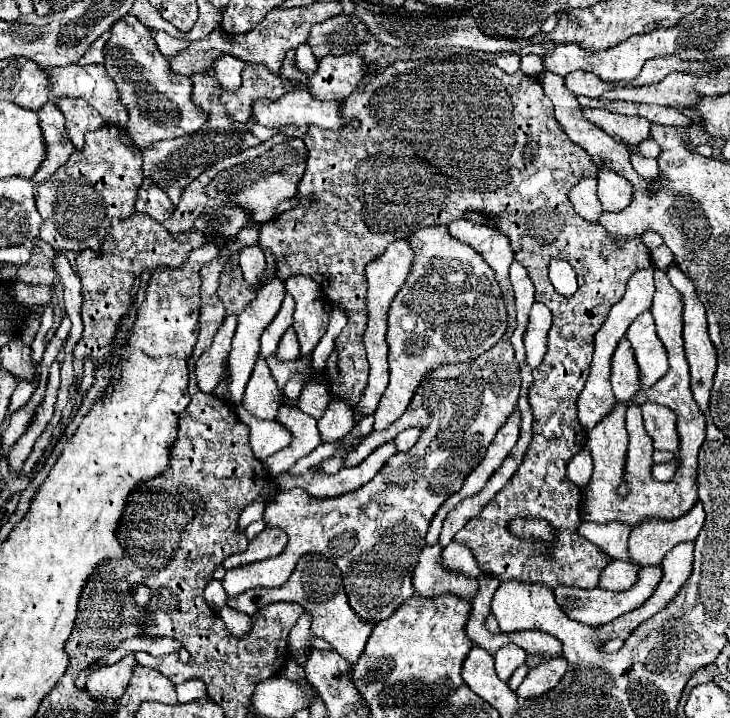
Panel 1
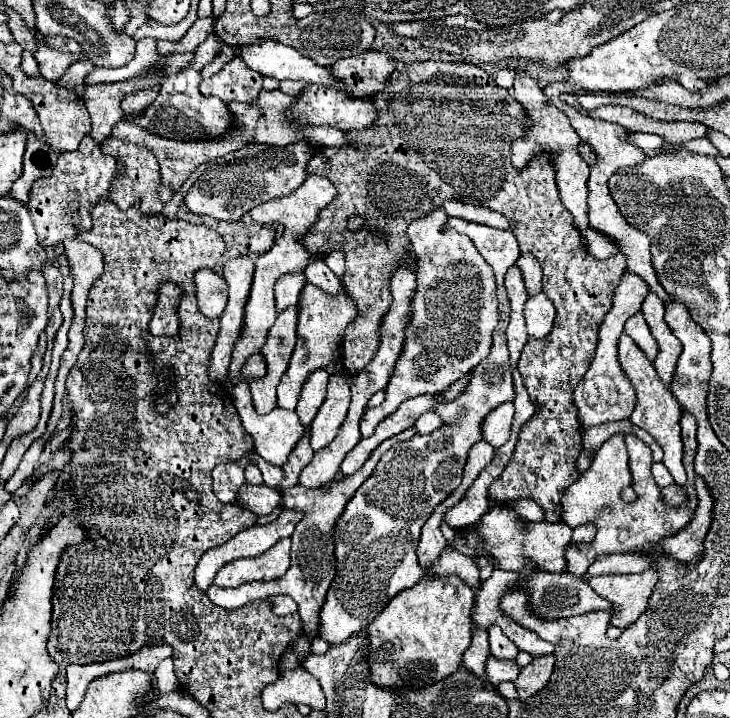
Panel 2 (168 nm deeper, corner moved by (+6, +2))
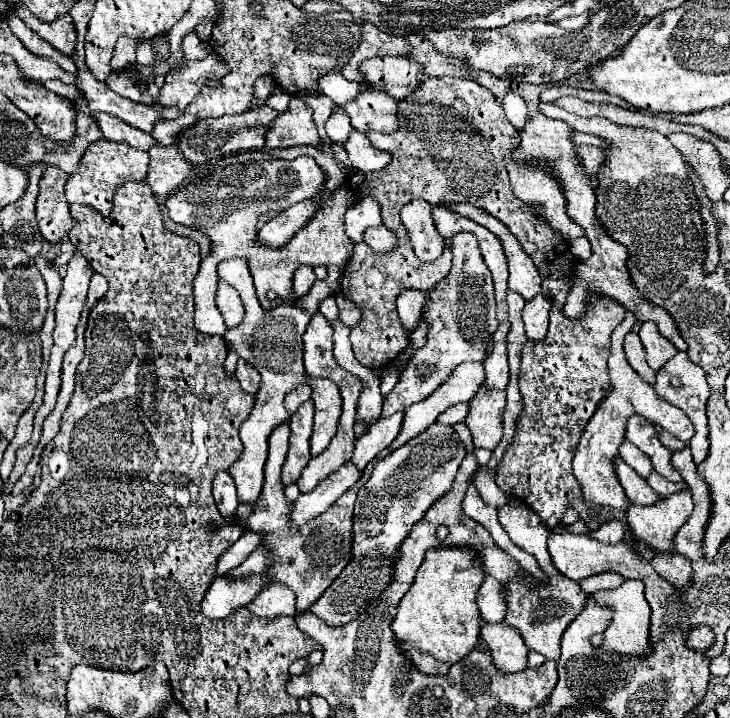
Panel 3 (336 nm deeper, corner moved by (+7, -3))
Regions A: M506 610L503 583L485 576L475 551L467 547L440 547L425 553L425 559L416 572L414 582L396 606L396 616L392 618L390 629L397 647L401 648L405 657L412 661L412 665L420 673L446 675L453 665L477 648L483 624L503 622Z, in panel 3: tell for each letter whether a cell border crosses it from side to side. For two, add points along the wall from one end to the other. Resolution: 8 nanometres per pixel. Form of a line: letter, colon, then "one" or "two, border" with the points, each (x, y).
A: two, border (484, 575), (476, 593), (476, 606), (483, 623)

